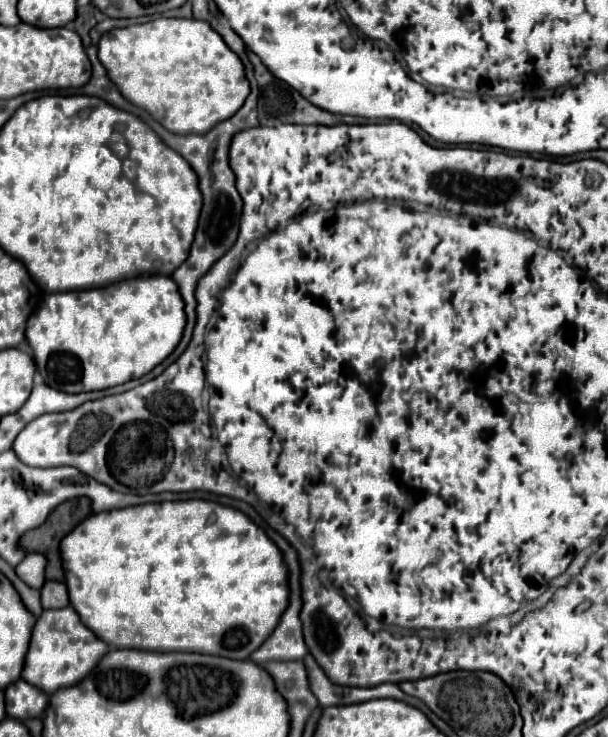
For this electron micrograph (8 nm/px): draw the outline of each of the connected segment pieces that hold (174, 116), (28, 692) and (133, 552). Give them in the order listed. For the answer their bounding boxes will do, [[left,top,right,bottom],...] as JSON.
[[99,17,251,133],[5,679,49,721],[61,499,289,659]]

